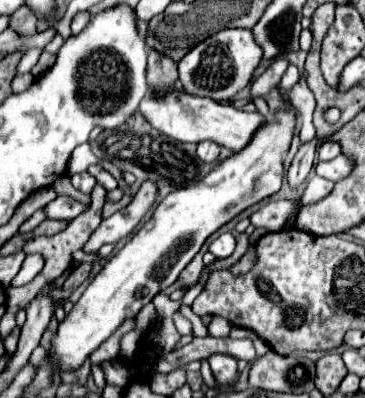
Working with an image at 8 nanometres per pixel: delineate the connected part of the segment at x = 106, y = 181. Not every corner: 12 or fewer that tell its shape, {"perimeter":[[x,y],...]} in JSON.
{"perimeter":[[99,164],[89,166],[89,172],[105,190],[115,190],[119,184],[111,172]]}

